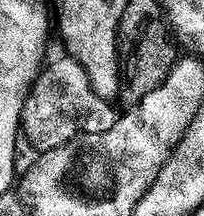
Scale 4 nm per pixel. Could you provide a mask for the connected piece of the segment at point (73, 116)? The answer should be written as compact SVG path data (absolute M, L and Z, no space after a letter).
M61 56L41 66L22 105L21 132L42 151L73 142L83 135L108 131L120 116L111 102L92 91L92 83L88 83L88 75L84 75L84 67L80 67L75 57Z

